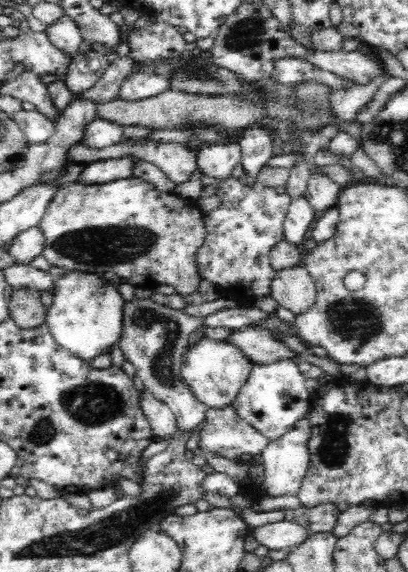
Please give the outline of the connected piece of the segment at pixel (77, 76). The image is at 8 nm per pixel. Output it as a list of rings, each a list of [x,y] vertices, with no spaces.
[[[89,47],[78,53],[69,65],[65,83],[73,95],[81,94],[99,81],[106,68],[110,65],[106,54],[92,51]]]

